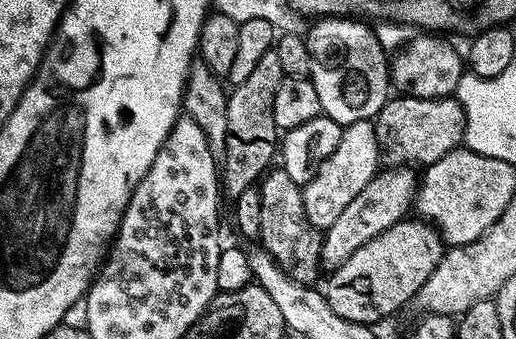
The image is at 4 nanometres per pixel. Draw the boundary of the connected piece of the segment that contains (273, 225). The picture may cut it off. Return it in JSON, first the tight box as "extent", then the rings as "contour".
{"extent":[258,166,323,285],"contour":[[[280,166],[265,173],[258,189],[262,200],[262,229],[258,239],[261,247],[295,282],[313,285],[318,274],[322,272],[320,256],[323,235],[315,226],[310,225],[305,216],[303,189],[296,185]]]}

